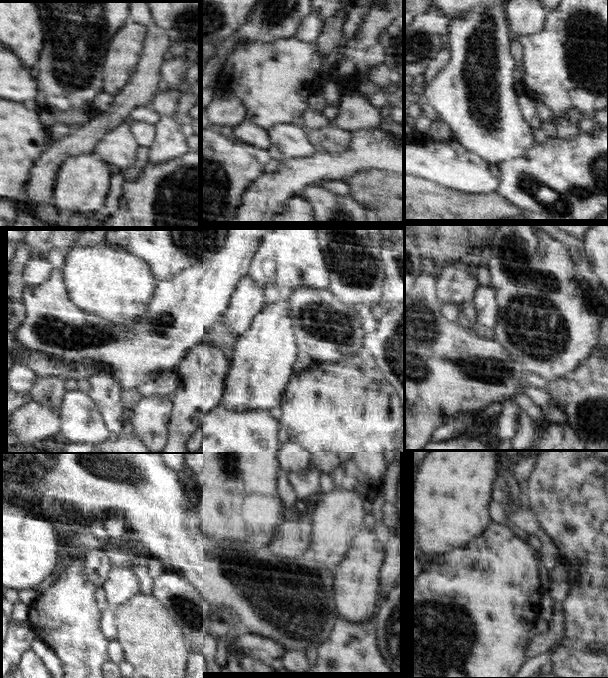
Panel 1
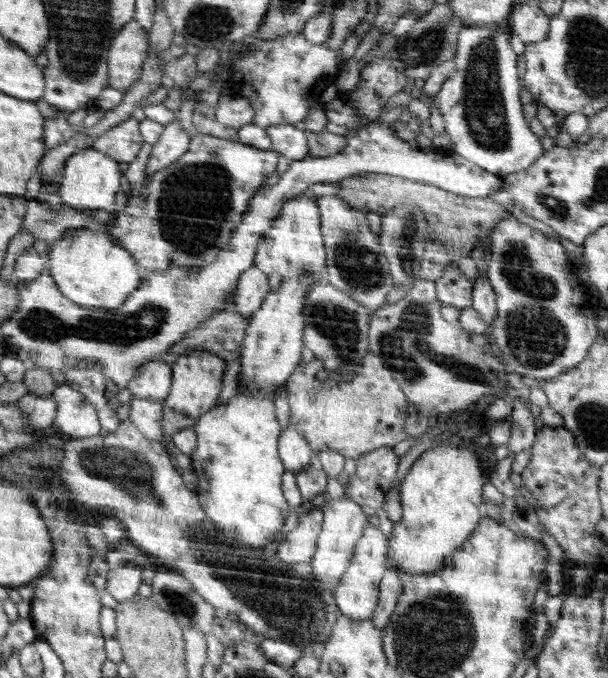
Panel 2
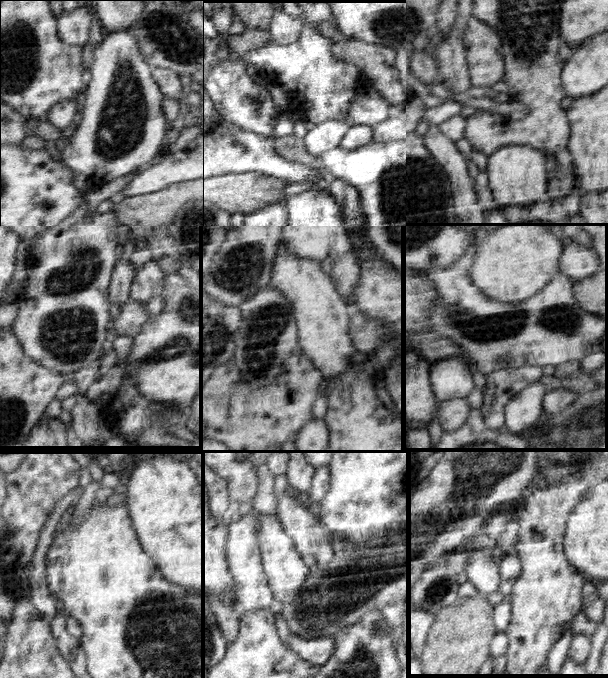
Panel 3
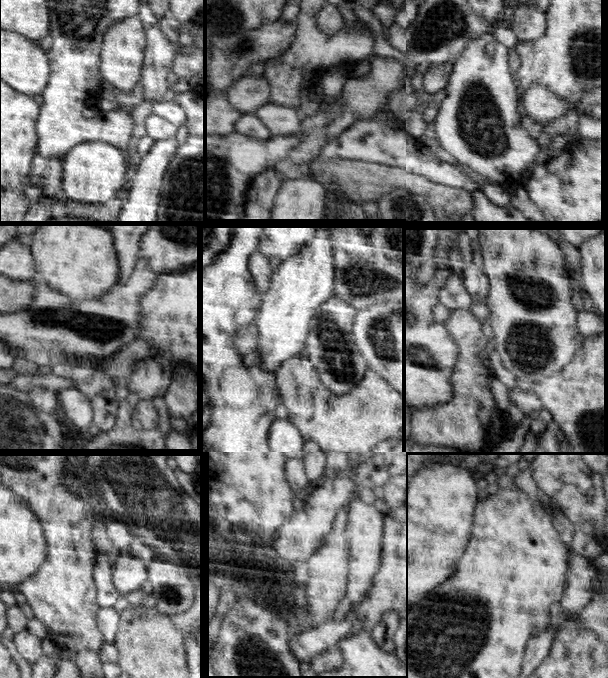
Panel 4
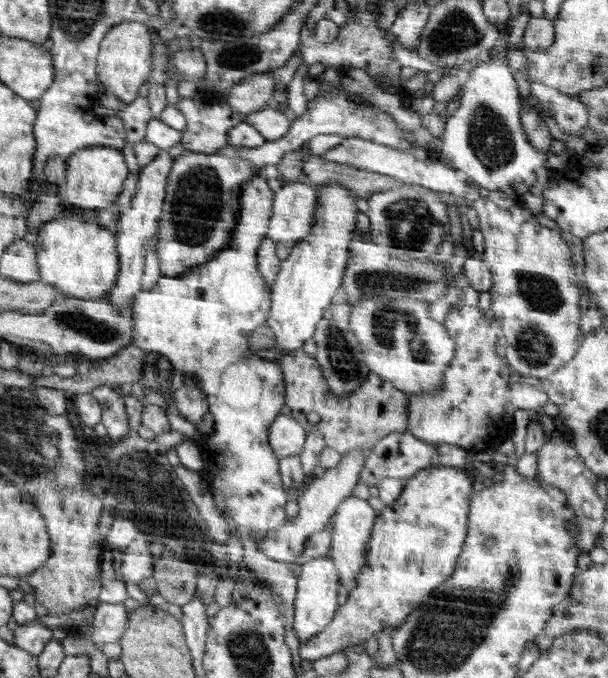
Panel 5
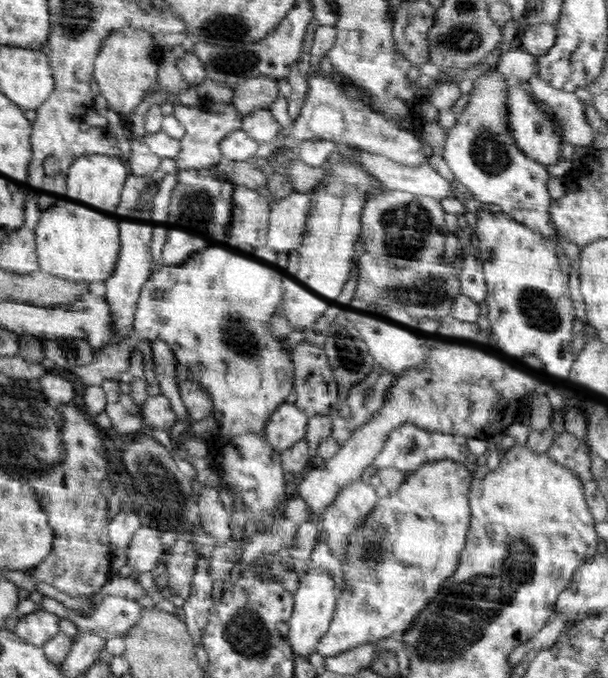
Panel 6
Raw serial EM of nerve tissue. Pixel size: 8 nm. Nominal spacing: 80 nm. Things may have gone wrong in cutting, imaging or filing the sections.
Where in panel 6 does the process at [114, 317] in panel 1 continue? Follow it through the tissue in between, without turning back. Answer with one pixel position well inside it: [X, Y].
[79, 241]

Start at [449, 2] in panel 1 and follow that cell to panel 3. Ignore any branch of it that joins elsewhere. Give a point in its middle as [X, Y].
[117, 10]

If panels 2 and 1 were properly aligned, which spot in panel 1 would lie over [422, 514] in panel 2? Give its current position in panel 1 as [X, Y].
[430, 513]

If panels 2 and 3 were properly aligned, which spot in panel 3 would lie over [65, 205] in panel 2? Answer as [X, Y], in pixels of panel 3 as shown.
[542, 201]

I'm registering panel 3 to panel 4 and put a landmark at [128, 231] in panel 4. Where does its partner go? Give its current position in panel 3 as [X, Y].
[468, 230]

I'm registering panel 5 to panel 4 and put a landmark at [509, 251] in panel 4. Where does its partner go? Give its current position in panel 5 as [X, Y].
[513, 247]

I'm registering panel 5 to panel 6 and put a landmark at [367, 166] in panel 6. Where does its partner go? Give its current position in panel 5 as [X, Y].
[369, 159]

